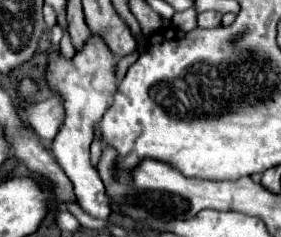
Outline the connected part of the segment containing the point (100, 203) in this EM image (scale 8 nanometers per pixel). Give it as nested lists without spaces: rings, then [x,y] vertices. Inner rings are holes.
[[[92,33],[92,37],[84,41],[82,49],[78,49],[72,59],[66,59],[60,51],[52,51],[48,55],[48,67],[44,77],[48,87],[64,103],[64,123],[52,141],[52,153],[74,185],[78,205],[96,219],[106,219],[110,215],[110,207],[104,195],[102,179],[98,171],[90,165],[90,143],[94,139],[96,121],[102,119],[112,103],[114,91],[118,89],[116,63],[118,55],[112,53],[108,43],[98,33]]]

